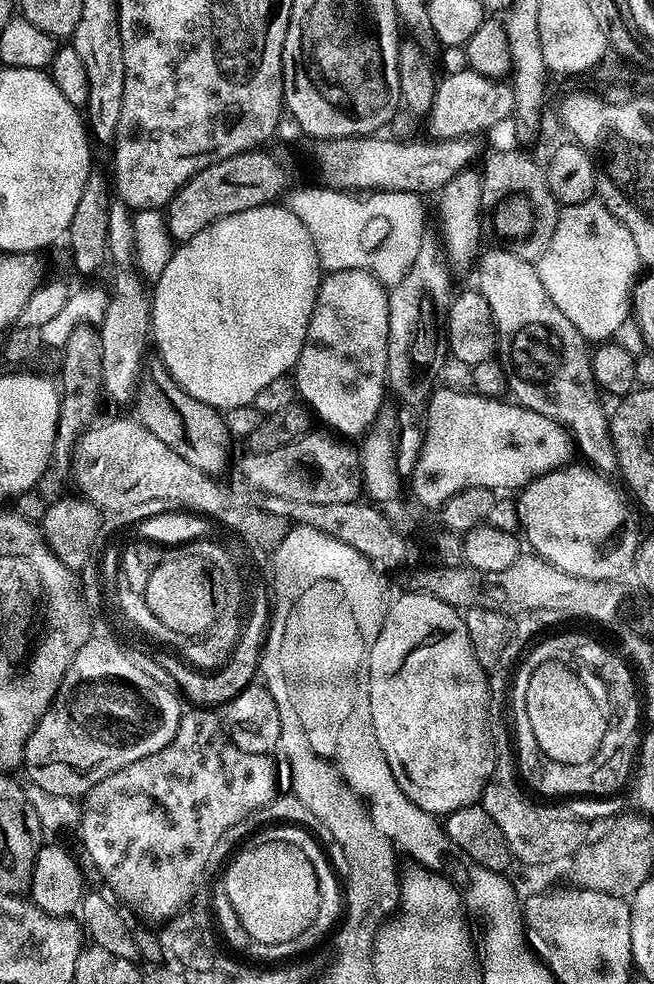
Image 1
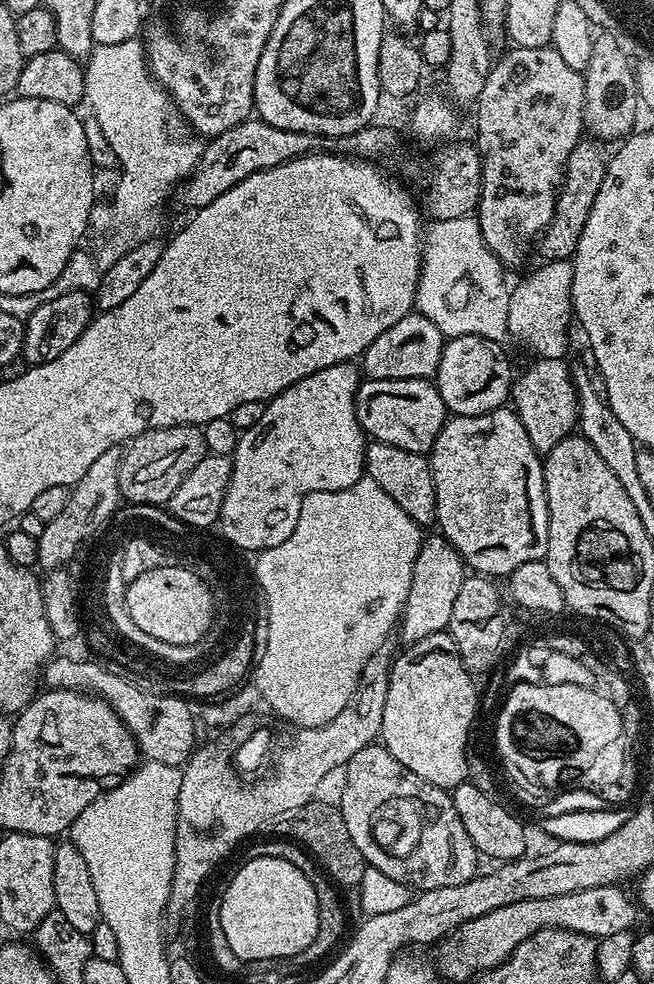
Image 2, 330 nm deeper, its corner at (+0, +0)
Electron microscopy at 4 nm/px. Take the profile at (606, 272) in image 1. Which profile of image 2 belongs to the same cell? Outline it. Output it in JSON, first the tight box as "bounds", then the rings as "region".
{"bounds":[506,260,574,359],"region":[[[550,260],[541,263],[541,268],[533,270],[529,276],[521,278],[517,284],[511,285],[508,297],[510,298],[510,310],[506,321],[506,332],[509,337],[517,336],[528,343],[528,348],[539,359],[550,358],[565,359],[568,352],[568,327],[573,327],[574,313],[572,311],[572,265],[568,260]]]}

